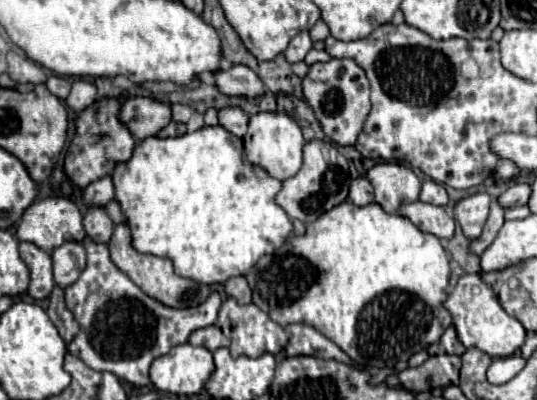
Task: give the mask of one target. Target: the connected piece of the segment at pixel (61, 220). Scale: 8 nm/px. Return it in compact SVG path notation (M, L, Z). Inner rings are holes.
M48 197L48 199L42 199L42 201L30 205L30 209L26 209L26 213L22 215L22 219L18 223L16 237L20 241L34 243L40 249L44 249L46 253L50 253L52 249L60 247L64 241L82 241L86 237L86 231L82 229L80 209L72 201L68 201L64 197Z

